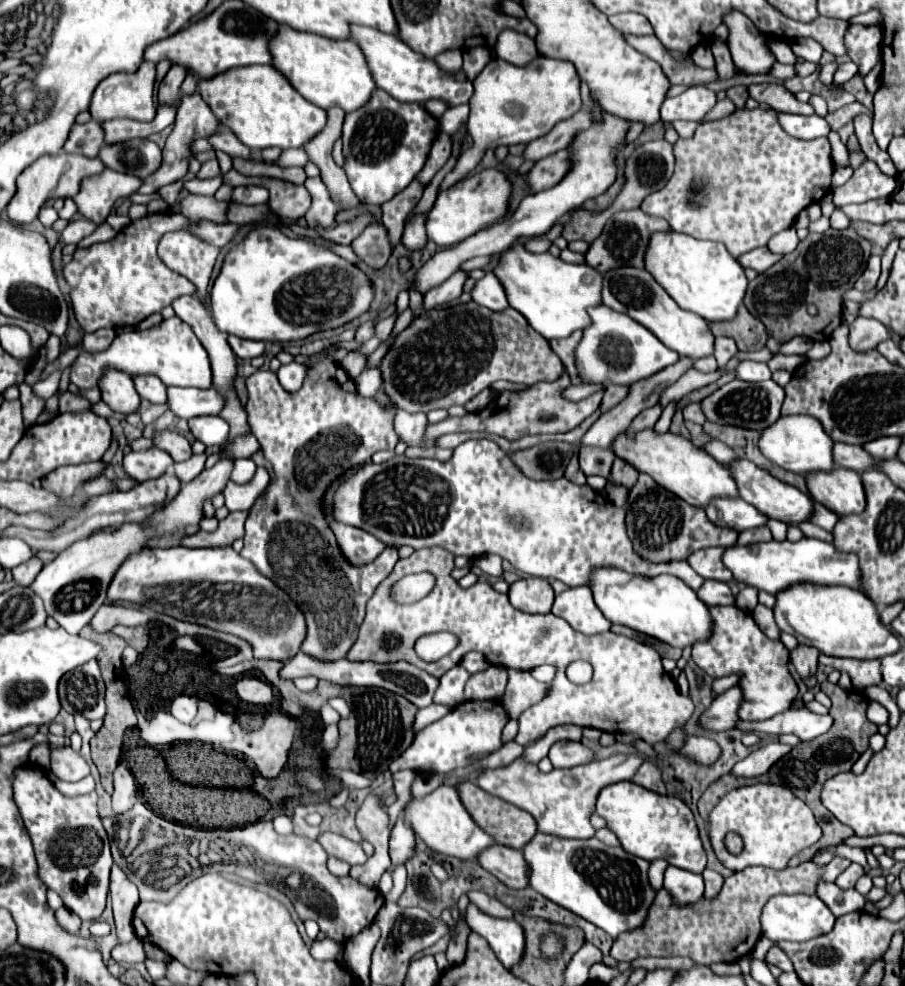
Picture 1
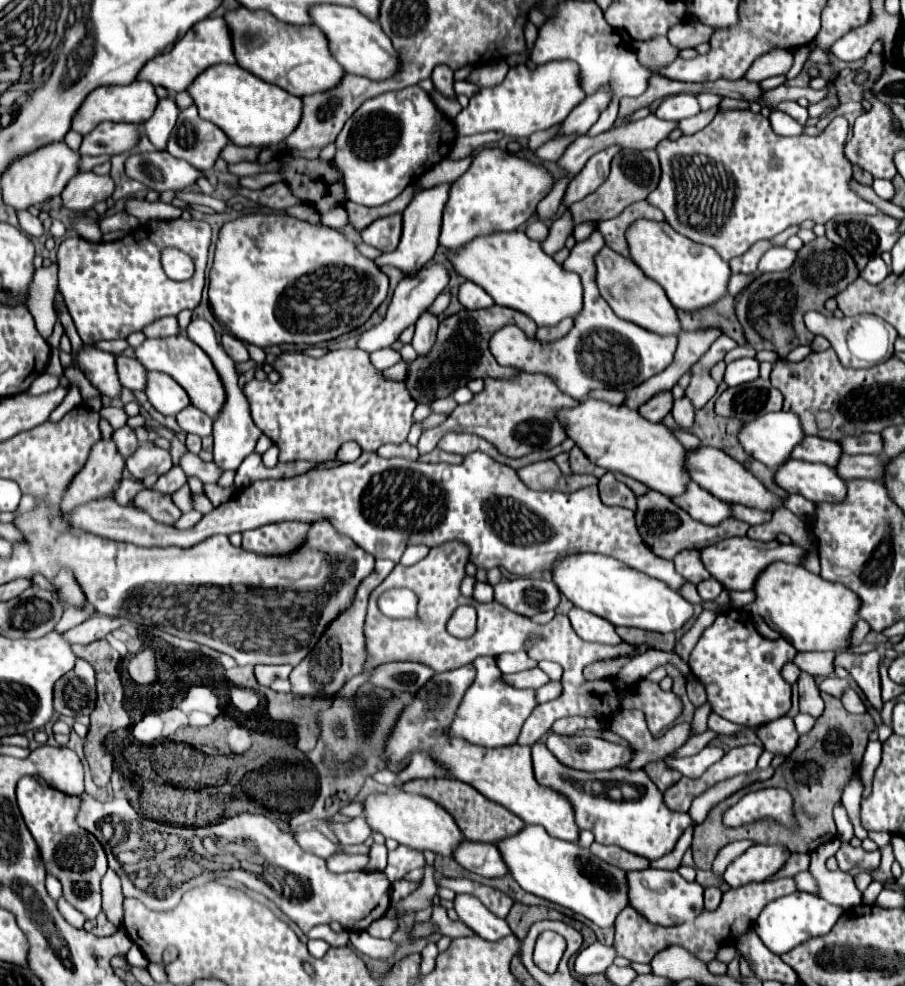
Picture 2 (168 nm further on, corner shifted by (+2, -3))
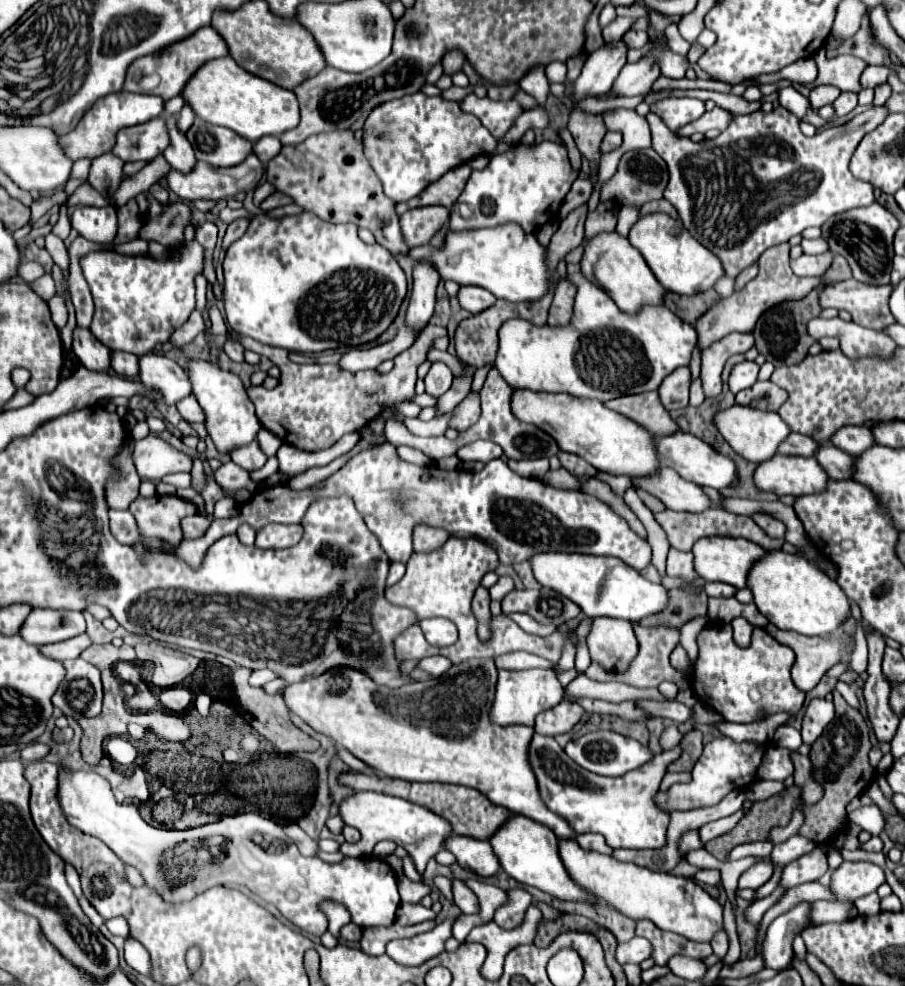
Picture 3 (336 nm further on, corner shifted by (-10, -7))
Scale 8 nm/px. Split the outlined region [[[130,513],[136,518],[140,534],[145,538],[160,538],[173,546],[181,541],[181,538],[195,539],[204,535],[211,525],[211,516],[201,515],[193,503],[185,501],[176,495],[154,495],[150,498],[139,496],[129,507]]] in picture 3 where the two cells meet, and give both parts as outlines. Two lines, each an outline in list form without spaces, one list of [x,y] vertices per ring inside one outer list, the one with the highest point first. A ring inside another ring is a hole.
[[[154,495],[150,498],[139,496],[129,507],[130,513],[136,518],[140,534],[145,538],[160,538],[173,546],[181,541],[182,534],[180,521],[187,516],[195,515],[197,508],[193,503],[185,501],[176,495],[162,496]]]
[[[196,512],[195,515],[184,517],[180,521],[182,537],[185,539],[195,539],[204,535],[211,525],[211,516],[201,515]]]

